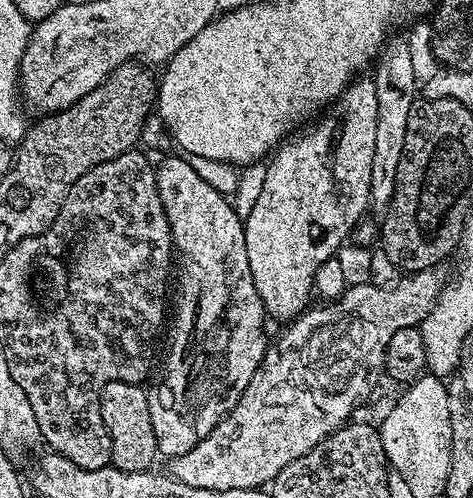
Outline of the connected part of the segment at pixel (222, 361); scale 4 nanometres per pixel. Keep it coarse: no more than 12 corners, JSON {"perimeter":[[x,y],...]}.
{"perimeter":[[185,157],[154,175],[178,307],[148,412],[166,460],[266,354],[244,222]]}

